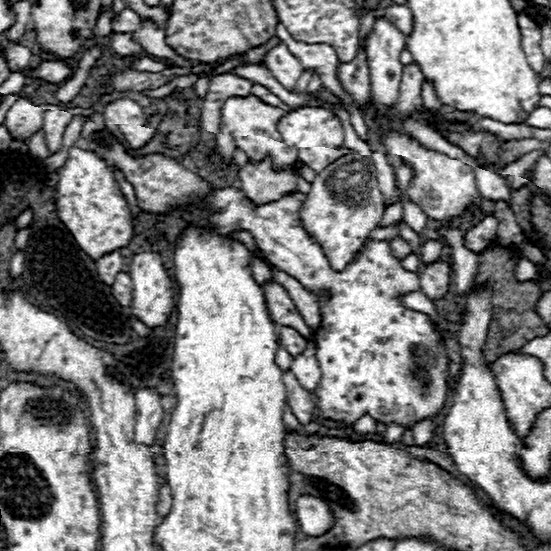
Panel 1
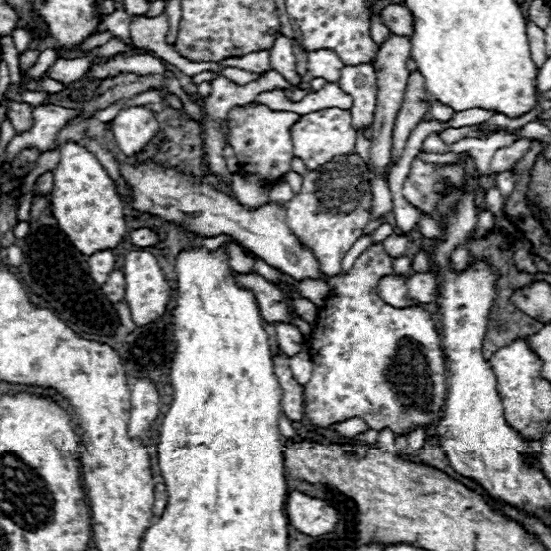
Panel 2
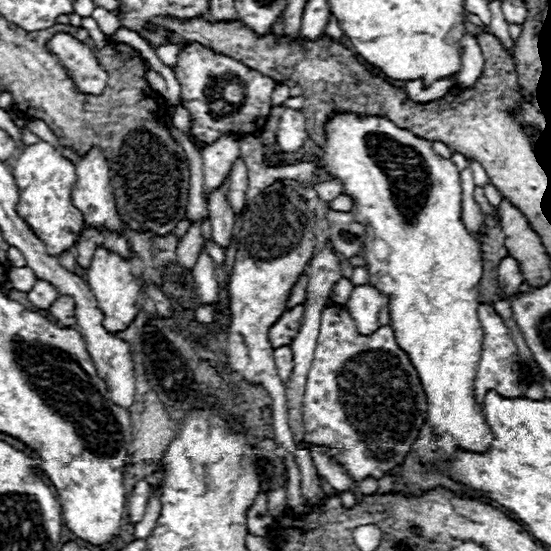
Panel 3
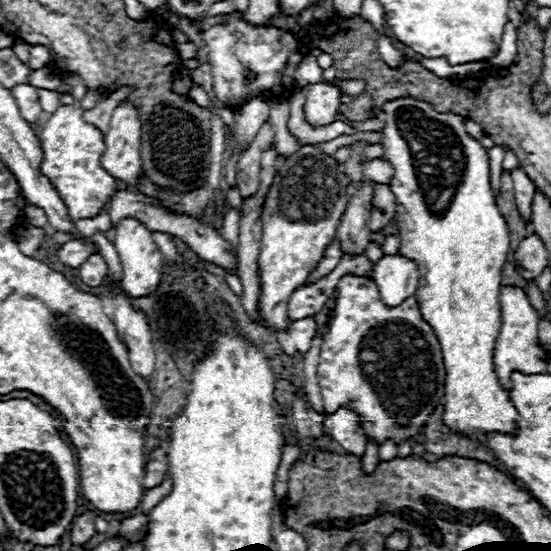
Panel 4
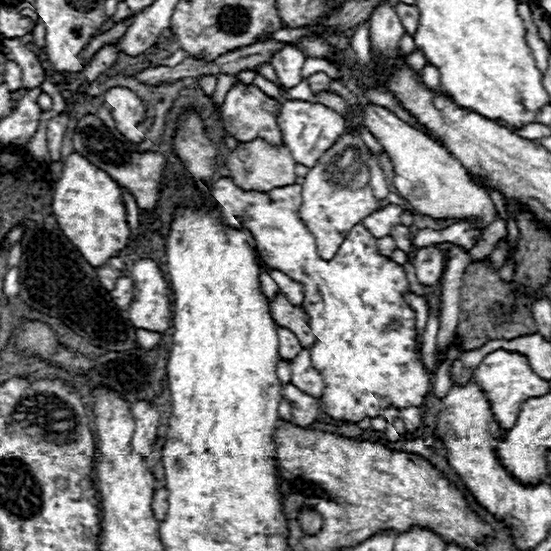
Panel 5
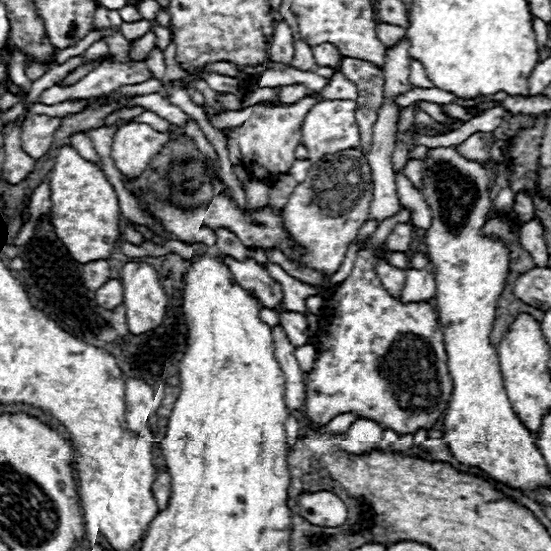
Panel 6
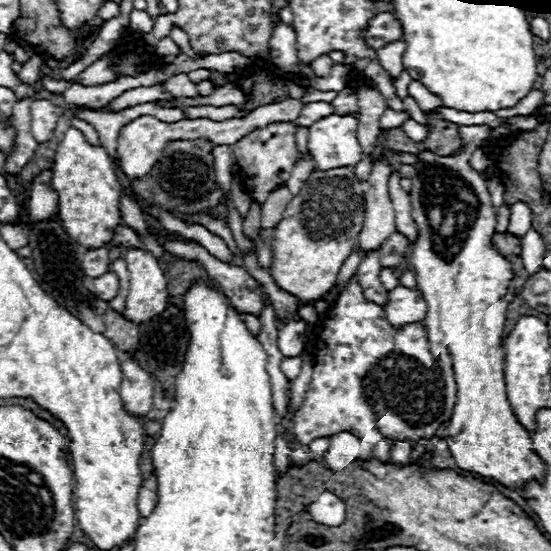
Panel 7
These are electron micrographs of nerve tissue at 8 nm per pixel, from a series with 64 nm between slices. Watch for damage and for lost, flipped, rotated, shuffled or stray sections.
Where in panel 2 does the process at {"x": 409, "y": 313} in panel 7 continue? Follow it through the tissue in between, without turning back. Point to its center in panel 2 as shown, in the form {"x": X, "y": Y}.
{"x": 423, "y": 288}

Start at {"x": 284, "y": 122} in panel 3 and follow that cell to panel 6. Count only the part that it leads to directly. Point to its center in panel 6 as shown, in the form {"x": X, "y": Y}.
{"x": 332, "y": 127}

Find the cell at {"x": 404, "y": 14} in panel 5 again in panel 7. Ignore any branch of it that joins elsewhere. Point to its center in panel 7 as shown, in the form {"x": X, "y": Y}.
{"x": 382, "y": 29}

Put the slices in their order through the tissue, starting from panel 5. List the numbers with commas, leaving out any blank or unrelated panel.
5, 1, 2, 6, 7, 4, 3

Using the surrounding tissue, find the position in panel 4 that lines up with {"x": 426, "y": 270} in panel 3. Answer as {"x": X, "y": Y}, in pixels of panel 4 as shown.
{"x": 451, "y": 244}

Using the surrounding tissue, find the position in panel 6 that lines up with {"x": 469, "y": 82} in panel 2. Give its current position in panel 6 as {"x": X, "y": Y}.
{"x": 473, "y": 73}

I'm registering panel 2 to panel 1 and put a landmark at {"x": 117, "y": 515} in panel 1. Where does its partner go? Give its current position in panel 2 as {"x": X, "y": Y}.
{"x": 110, "y": 514}

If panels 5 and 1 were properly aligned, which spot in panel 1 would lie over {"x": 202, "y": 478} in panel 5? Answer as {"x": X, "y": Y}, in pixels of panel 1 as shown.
{"x": 204, "y": 473}

